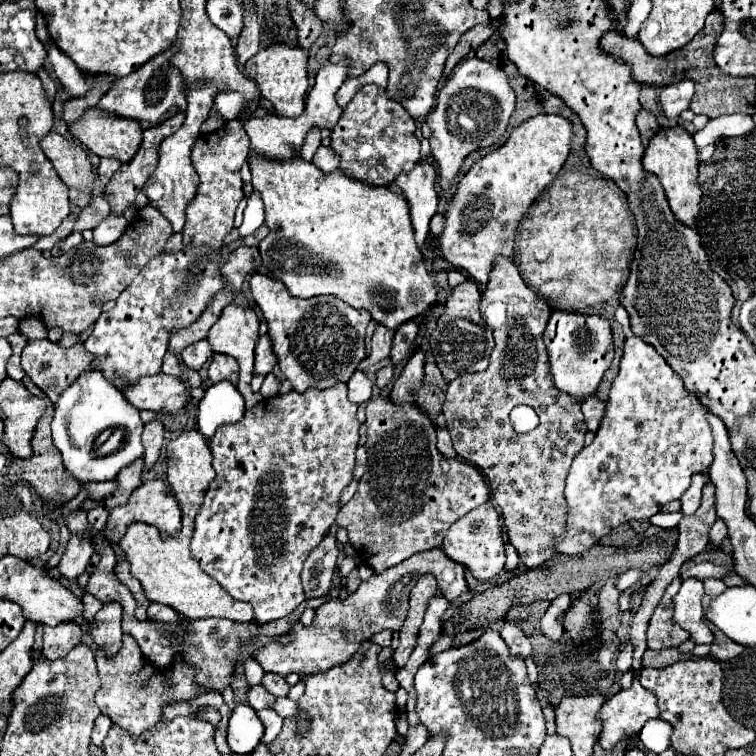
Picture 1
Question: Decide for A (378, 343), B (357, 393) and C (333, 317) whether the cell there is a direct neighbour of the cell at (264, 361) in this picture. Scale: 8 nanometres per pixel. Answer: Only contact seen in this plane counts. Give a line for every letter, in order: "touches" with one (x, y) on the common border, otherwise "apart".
A: apart
B: apart
C: touches (272, 347)

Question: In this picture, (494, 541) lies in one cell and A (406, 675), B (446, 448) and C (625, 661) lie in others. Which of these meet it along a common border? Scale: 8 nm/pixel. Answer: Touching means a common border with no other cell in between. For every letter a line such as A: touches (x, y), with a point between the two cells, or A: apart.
A: apart
B: apart
C: apart

